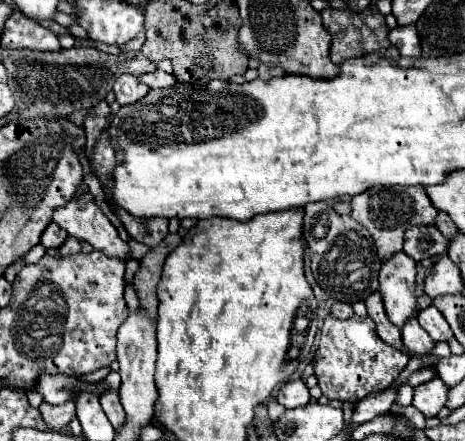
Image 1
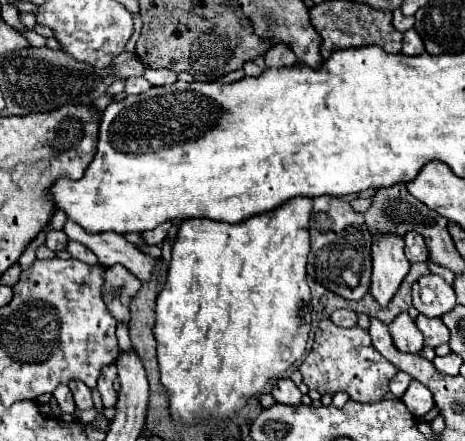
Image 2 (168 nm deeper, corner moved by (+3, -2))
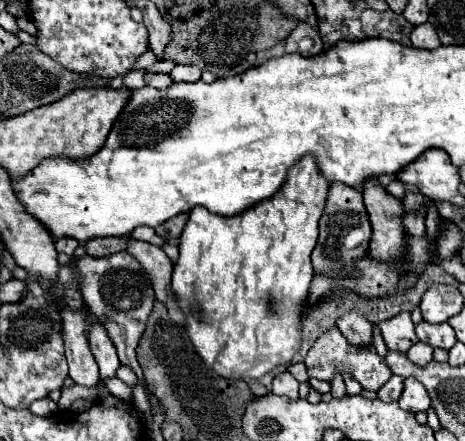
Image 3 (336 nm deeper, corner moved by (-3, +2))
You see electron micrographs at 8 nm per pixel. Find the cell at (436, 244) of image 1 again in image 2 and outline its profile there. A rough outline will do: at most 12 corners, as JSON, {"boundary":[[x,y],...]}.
{"boundary":[[408,232],[406,258],[410,262],[426,262],[424,238],[420,234]]}

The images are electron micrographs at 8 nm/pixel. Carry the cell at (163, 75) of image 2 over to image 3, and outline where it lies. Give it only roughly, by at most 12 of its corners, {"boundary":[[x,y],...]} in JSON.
{"boundary":[[176,66],[170,76],[174,82],[196,82],[196,66]]}

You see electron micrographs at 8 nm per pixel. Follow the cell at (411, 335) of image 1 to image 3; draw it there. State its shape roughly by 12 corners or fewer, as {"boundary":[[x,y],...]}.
{"boundary":[[410,312],[380,326],[390,350],[408,352],[418,342]]}

